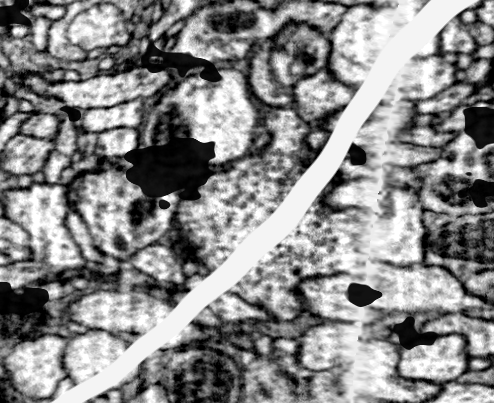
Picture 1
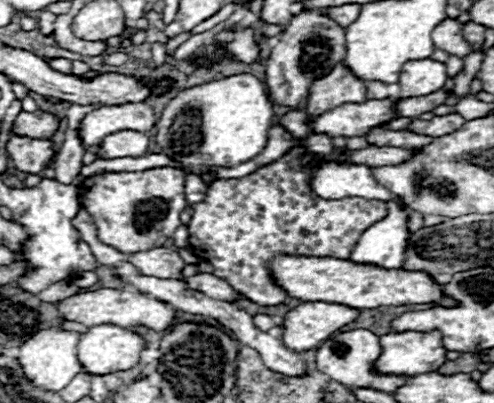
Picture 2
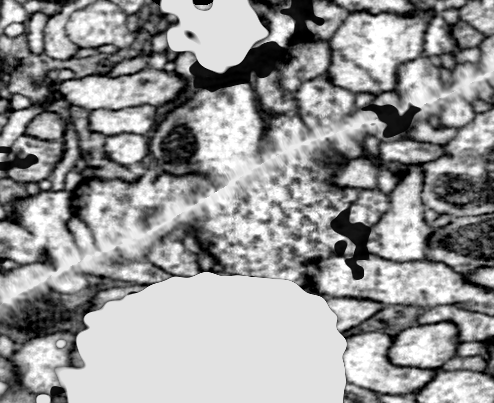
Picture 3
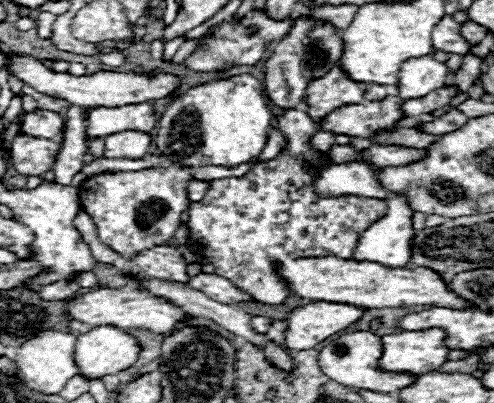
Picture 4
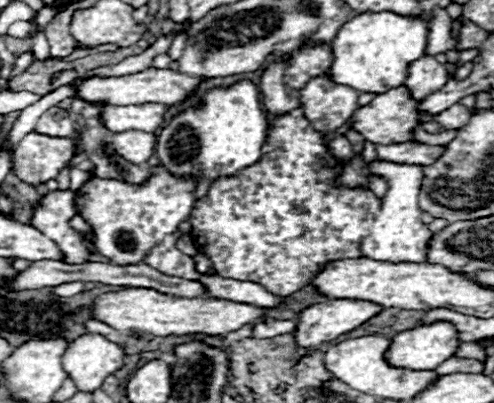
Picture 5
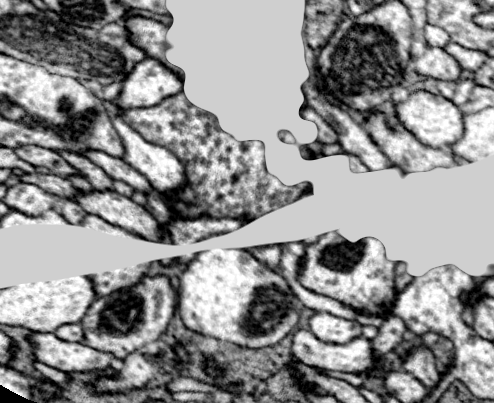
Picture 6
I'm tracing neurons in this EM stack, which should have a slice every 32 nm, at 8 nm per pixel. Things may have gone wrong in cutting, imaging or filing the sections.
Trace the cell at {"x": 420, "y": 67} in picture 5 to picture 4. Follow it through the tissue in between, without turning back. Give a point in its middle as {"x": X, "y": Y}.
{"x": 419, "y": 76}

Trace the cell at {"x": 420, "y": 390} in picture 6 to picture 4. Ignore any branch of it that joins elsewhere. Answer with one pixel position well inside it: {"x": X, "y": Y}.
{"x": 42, "y": 124}

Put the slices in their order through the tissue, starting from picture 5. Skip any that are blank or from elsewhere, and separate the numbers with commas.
5, 3, 1, 4, 2, 6

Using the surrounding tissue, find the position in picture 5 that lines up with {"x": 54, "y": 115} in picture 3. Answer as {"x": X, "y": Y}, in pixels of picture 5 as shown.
{"x": 60, "y": 112}

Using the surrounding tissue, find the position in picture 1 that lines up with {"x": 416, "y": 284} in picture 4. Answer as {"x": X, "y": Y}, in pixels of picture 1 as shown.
{"x": 427, "y": 287}

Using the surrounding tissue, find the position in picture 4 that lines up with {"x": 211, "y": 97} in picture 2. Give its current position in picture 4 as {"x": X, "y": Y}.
{"x": 211, "y": 97}

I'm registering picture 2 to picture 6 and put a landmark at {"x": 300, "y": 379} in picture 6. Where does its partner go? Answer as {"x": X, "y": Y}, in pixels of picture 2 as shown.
{"x": 127, "y": 85}

